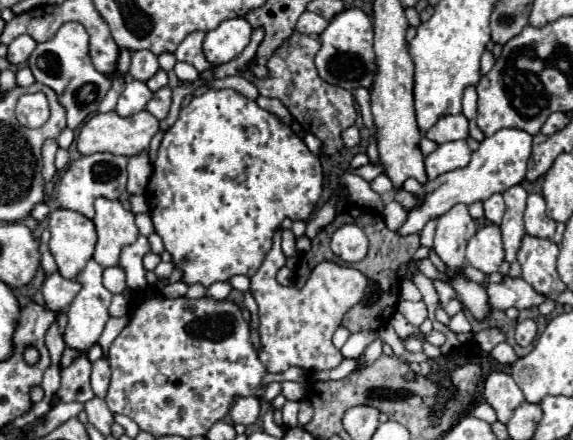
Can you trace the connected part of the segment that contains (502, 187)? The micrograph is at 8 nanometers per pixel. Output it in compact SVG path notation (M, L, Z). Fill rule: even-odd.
M505 128L481 142L481 146L471 156L469 166L459 168L459 170L451 170L435 180L429 180L425 186L421 186L417 180L409 178L403 184L403 188L407 192L417 194L417 196L425 196L425 204L421 204L419 208L415 208L407 214L407 222L401 226L399 234L403 234L403 236L417 234L417 232L421 232L421 228L425 226L425 222L429 218L439 218L441 214L445 214L451 206L455 206L459 202L463 202L467 206L477 200L483 202L491 194L505 192L507 188L519 184L527 174L527 160L531 156L531 142L533 142L533 136L525 134L525 130Z

